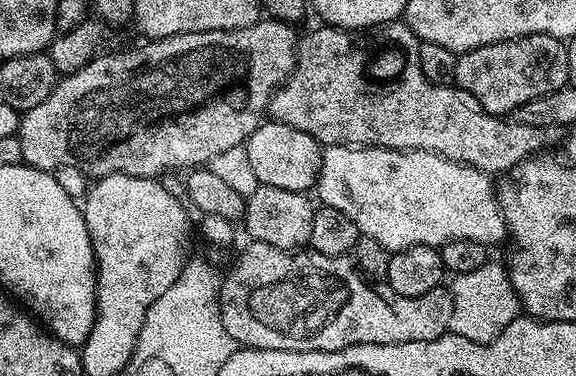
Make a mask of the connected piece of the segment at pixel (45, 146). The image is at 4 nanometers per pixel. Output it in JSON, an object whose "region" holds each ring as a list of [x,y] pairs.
{"region":[[[261,19],[255,21],[249,29],[235,29],[234,31],[194,31],[193,33],[179,33],[169,37],[158,37],[145,40],[145,45],[137,49],[128,49],[125,53],[108,53],[105,57],[96,55],[91,61],[86,62],[80,70],[61,76],[56,85],[38,103],[38,107],[30,107],[23,110],[20,119],[20,146],[24,156],[23,164],[33,165],[35,169],[55,171],[60,167],[76,167],[85,174],[88,179],[99,179],[106,175],[125,173],[131,177],[163,178],[164,172],[172,173],[175,169],[191,171],[197,167],[207,166],[214,155],[220,155],[222,151],[230,151],[230,147],[244,145],[248,136],[259,125],[263,125],[269,105],[284,82],[291,76],[298,60],[298,33],[287,21],[275,19]]]}

